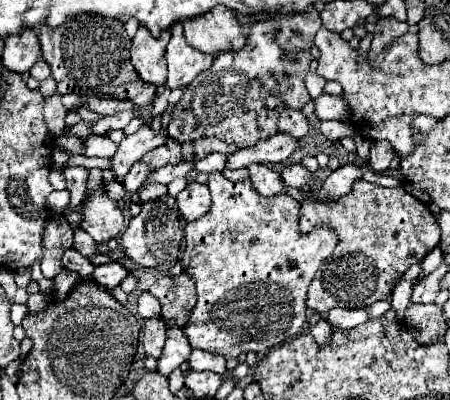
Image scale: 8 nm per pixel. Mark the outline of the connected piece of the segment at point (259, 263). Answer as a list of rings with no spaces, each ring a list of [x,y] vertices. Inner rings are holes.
[[[211,172],[209,174],[209,182],[207,182],[209,190],[211,190],[211,200],[213,200],[213,206],[211,210],[195,220],[195,222],[189,222],[187,224],[187,230],[185,230],[185,238],[187,238],[187,250],[183,254],[183,268],[185,272],[189,272],[193,278],[195,278],[195,286],[197,286],[197,304],[195,308],[191,310],[191,316],[185,324],[185,336],[191,344],[191,348],[201,348],[201,350],[209,350],[209,352],[215,352],[215,354],[221,354],[225,358],[237,358],[239,354],[243,352],[255,352],[255,354],[267,354],[273,346],[279,346],[283,342],[287,342],[289,338],[295,338],[301,330],[303,330],[303,324],[307,320],[307,306],[305,306],[305,300],[307,300],[307,288],[315,276],[315,272],[319,270],[319,266],[325,262],[325,258],[333,252],[333,248],[337,246],[337,234],[333,232],[331,226],[317,226],[317,230],[313,230],[311,234],[299,234],[297,232],[297,218],[299,218],[299,208],[301,204],[289,196],[287,192],[279,192],[275,196],[261,196],[257,190],[253,190],[253,182],[251,180],[241,180],[241,182],[229,182],[221,172]]]

